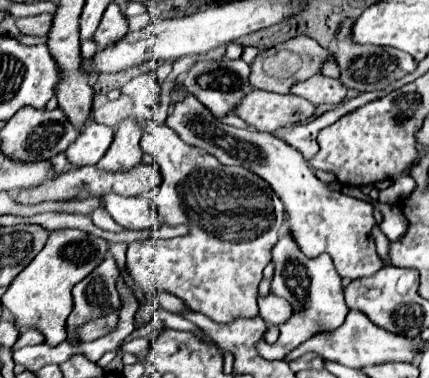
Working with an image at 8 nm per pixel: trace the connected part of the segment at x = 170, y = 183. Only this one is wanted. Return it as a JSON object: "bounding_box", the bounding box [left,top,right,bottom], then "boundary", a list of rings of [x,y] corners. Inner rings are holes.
{"bounding_box":[126,120,284,324],"boundary":[[[148,120],[140,144],[144,152],[150,152],[156,158],[162,170],[162,184],[154,200],[158,212],[162,214],[162,220],[172,226],[188,224],[190,234],[172,240],[148,238],[148,240],[130,242],[126,250],[126,260],[134,282],[142,282],[144,278],[150,278],[156,290],[166,290],[174,294],[190,310],[200,312],[218,324],[230,324],[238,318],[258,316],[258,308],[256,308],[258,284],[262,280],[264,266],[272,260],[272,248],[278,242],[280,226],[284,222],[284,206],[280,204],[280,198],[272,192],[272,188],[268,188],[268,184],[264,184],[264,180],[260,180],[260,176],[240,166],[234,168],[222,166],[208,152],[184,144],[176,136],[176,132],[172,132],[166,124],[158,128],[154,122]]]}

